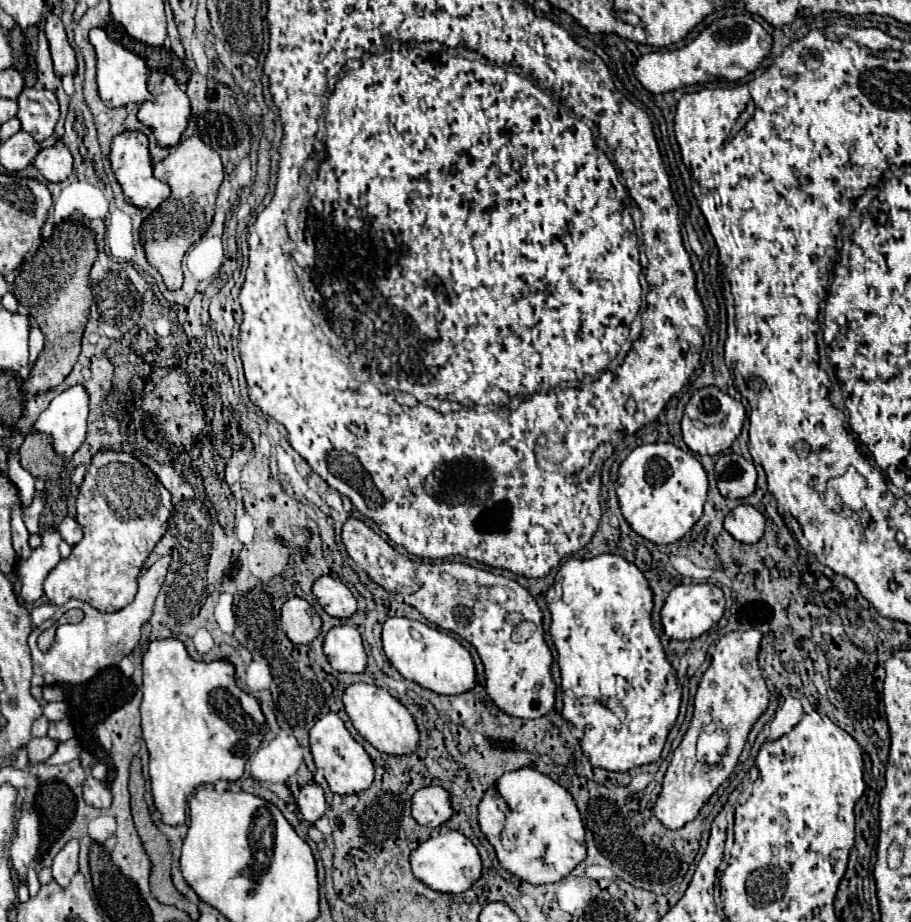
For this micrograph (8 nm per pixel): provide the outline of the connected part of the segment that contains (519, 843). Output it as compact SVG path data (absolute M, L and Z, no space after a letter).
M535 769L505 773L479 803L479 829L493 845L503 869L533 885L567 877L585 857L585 829L567 789Z

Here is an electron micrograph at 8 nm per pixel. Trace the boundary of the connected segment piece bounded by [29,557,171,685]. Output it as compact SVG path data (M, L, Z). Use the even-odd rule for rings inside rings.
M161 557L145 573L141 571L141 575L137 579L139 591L135 595L135 601L117 613L101 613L101 611L93 609L91 605L87 605L83 601L75 601L75 599L65 603L63 607L57 607L55 615L49 621L45 621L41 627L33 629L33 633L29 635L29 647L31 647L31 655L33 655L33 681L31 683L33 685L57 685L57 683L79 685L79 683L89 681L97 671L101 671L109 665L115 665L117 651L123 655L129 655L133 651L133 647L139 643L141 625L151 617L151 609L153 609L155 597L161 589L161 581L165 581L165 571L169 567L169 561L171 561L171 557ZM73 607L81 609L85 613L85 617L77 625L59 625L49 653L41 653L35 645L41 629L47 629L49 625L53 625L67 609L73 609Z

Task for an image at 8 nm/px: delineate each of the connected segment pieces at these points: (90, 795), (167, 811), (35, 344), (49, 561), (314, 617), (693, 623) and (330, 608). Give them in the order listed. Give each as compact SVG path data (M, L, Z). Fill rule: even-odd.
M87 777L83 783L83 799L87 805L91 807L99 807L99 809L107 809L109 807L109 787L103 781L97 781L93 777Z
M179 639L151 641L143 655L141 729L149 751L149 781L155 809L167 825L183 825L195 787L219 779L237 781L265 735L259 701L241 691L227 661L197 663Z
M29 319L29 353L31 353L31 361L35 361L35 357L39 355L41 349L43 349L43 333L37 327L37 323L33 319Z
M55 525L43 527L41 545L33 549L31 557L23 563L19 563L19 579L21 579L21 601L27 605L37 603L43 597L43 581L49 575L49 571L61 561L59 557L59 543L61 535Z
M291 597L281 607L281 627L295 645L311 643L319 635L321 619L305 599Z
M709 583L677 585L671 589L669 597L663 603L661 625L669 639L691 641L691 639L701 637L713 625L717 625L717 621L723 617L723 609L725 609L725 597L717 585L709 585Z
M321 575L313 583L313 595L317 597L319 605L325 609L327 615L337 619L349 619L357 611L357 601L353 593L337 579L329 575Z

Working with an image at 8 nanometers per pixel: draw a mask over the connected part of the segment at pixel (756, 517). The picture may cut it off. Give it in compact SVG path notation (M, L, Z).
M743 503L725 517L725 529L741 543L757 543L763 537L765 517L751 505Z

